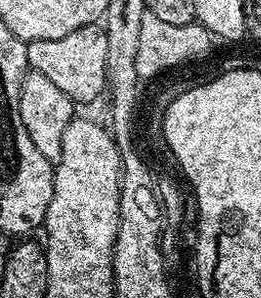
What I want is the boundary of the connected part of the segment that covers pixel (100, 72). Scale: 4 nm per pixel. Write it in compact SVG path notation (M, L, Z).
M98 24L81 26L81 30L73 30L73 34L65 34L65 38L41 38L28 40L27 67L37 74L45 74L76 106L91 104L104 95L107 86L105 70L105 30Z

